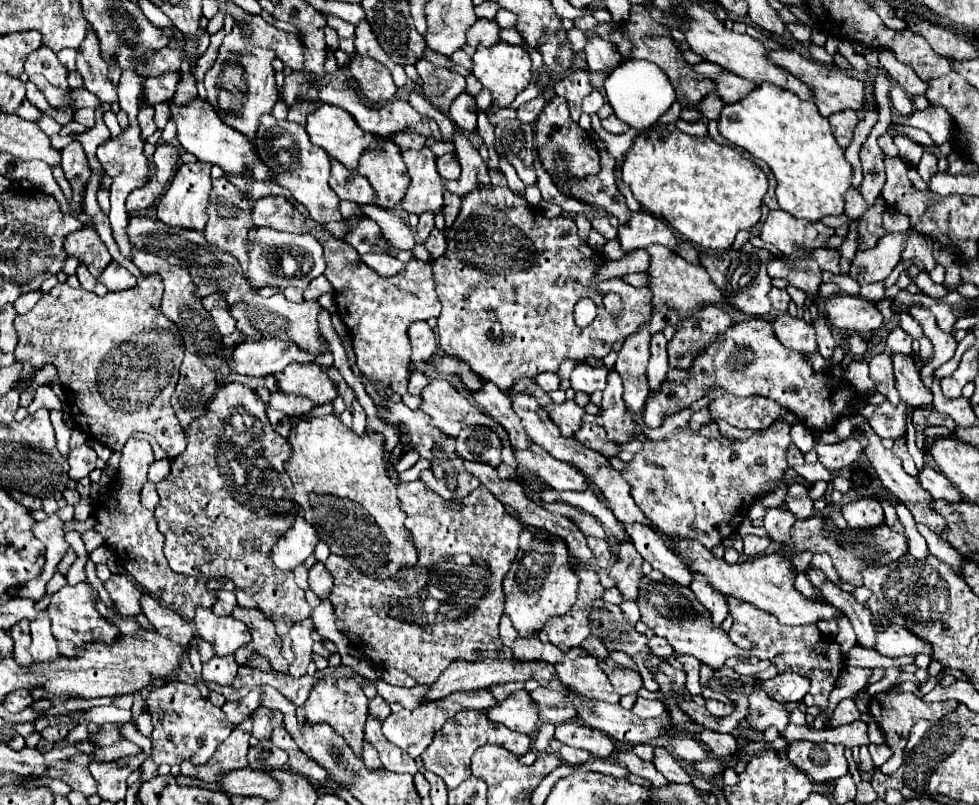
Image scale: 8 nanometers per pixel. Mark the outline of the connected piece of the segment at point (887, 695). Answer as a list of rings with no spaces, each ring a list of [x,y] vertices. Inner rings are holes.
[[[887,690],[887,692],[881,692],[881,694],[873,696],[871,698],[871,716],[881,726],[883,734],[885,734],[885,744],[893,750],[893,756],[881,766],[881,772],[883,774],[893,774],[893,772],[899,770],[899,766],[903,764],[903,758],[905,758],[905,744],[907,744],[907,738],[909,738],[909,730],[913,728],[913,724],[917,720],[939,720],[941,716],[949,714],[953,706],[957,706],[957,700],[925,704],[919,696],[915,696],[911,692]]]

